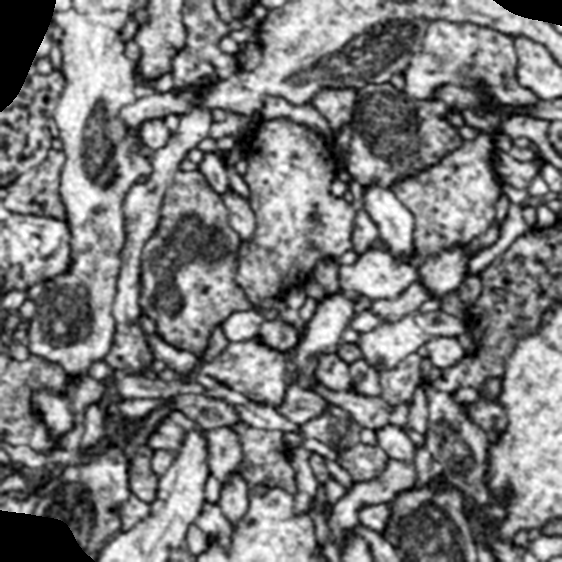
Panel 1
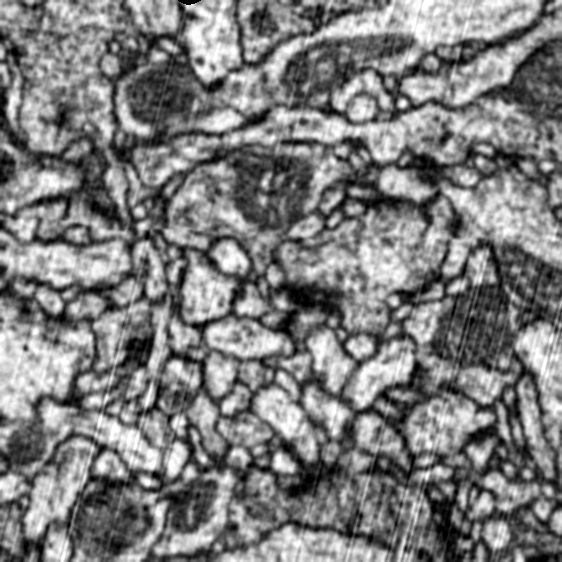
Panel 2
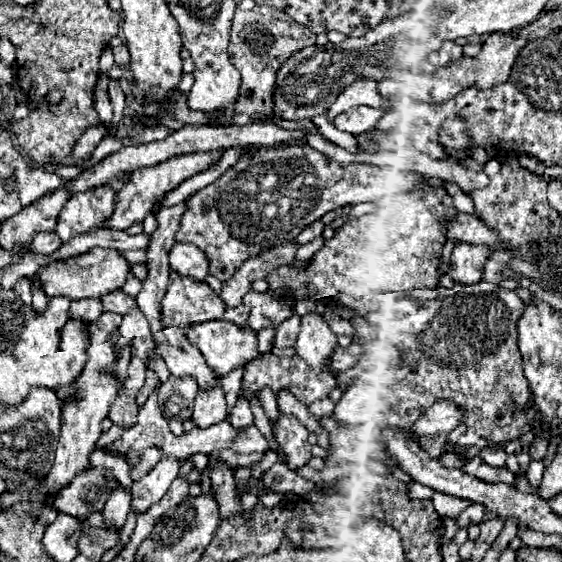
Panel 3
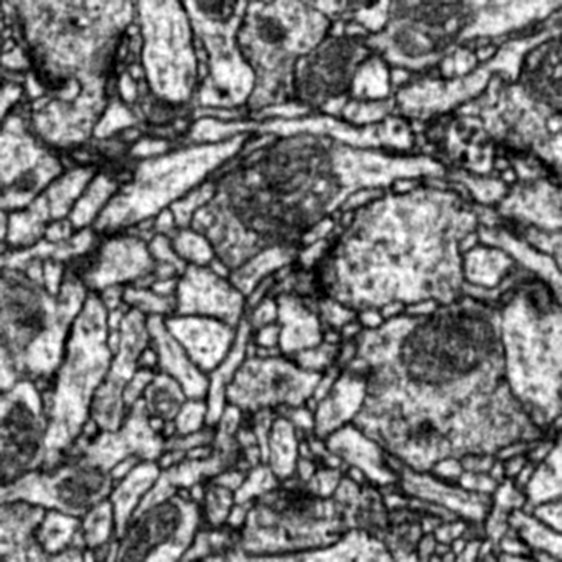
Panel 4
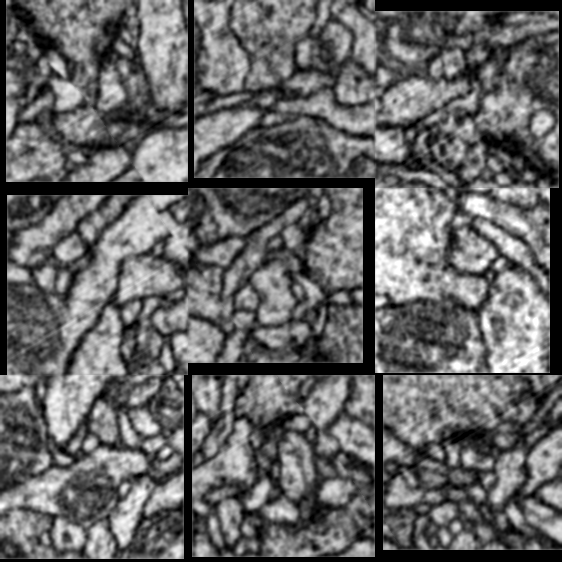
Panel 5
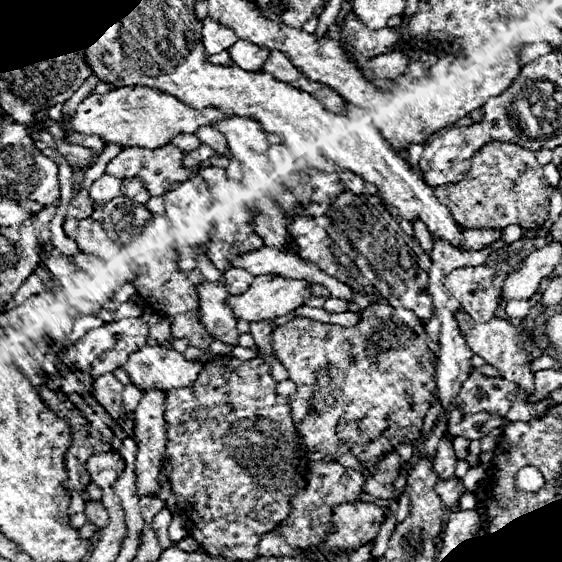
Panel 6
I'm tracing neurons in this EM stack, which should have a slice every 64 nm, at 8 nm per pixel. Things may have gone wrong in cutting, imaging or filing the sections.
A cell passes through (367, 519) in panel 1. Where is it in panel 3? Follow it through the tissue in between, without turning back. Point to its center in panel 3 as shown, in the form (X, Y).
(115, 513)

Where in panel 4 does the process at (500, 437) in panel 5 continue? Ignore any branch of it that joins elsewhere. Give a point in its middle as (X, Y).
(513, 466)

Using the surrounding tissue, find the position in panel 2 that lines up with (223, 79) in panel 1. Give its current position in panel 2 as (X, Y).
(436, 154)

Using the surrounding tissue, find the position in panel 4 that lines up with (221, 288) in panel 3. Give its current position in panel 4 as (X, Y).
(236, 278)

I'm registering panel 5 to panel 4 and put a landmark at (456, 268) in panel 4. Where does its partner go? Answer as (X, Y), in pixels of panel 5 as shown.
(435, 255)

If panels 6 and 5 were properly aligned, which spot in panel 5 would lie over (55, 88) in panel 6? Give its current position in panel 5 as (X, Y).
(25, 428)

